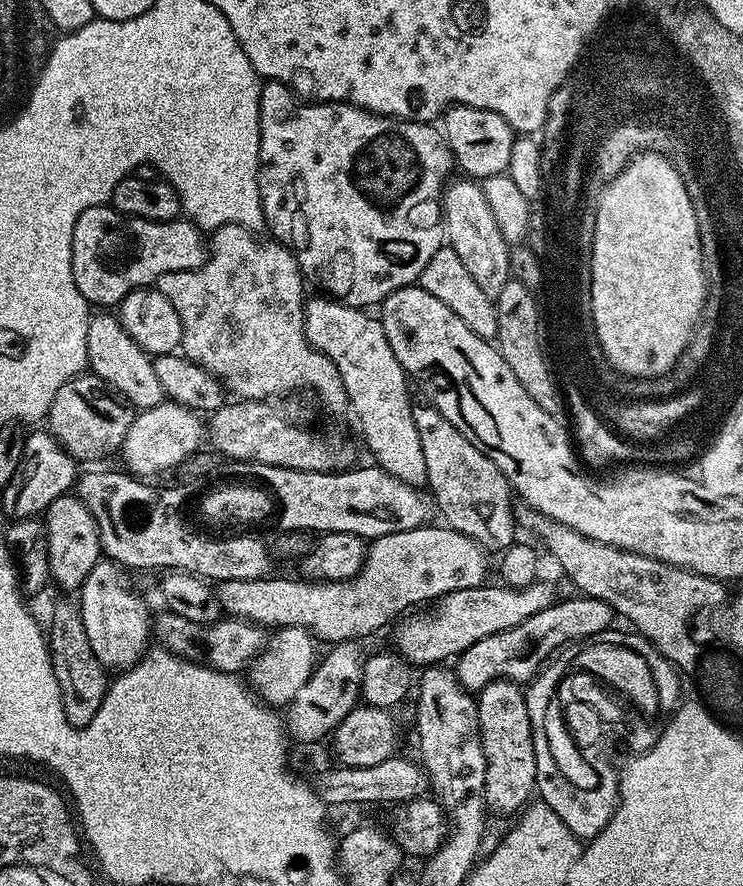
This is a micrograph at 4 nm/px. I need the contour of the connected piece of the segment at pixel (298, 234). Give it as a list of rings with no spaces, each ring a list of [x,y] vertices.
[[[268,82],[261,87],[260,197],[267,231],[272,231],[269,232],[271,239],[294,253],[305,277],[312,279],[313,276],[325,288],[323,291],[339,303],[349,304],[352,308],[361,310],[371,309],[371,304],[379,305],[394,290],[415,285],[420,279],[422,270],[426,270],[426,262],[430,262],[430,258],[434,258],[434,254],[441,248],[442,237],[445,235],[441,199],[445,192],[446,181],[449,179],[448,171],[453,171],[454,161],[441,129],[432,127],[436,126],[419,120],[398,120],[390,116],[380,116],[376,112],[358,108],[355,104],[301,102],[286,84]]]

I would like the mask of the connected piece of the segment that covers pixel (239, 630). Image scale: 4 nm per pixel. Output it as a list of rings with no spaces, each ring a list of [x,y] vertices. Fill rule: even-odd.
[[[167,610],[161,613],[154,620],[155,639],[157,636],[163,647],[183,660],[192,660],[195,664],[204,664],[219,672],[243,673],[266,645],[265,629],[251,624],[249,620],[221,618],[215,624],[199,624]]]

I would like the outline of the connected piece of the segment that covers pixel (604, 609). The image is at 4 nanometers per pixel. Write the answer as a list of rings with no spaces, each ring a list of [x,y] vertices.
[[[572,594],[569,600],[557,599],[546,610],[538,610],[538,614],[526,618],[526,622],[510,630],[502,630],[498,634],[490,634],[490,638],[474,642],[474,646],[455,657],[454,671],[463,688],[473,694],[479,694],[487,684],[495,680],[528,682],[561,648],[604,635],[613,627],[612,620],[614,621],[614,613],[606,602],[583,594]]]

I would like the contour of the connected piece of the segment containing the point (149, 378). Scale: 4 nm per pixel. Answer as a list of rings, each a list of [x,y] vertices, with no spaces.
[[[111,311],[97,312],[100,312],[97,316],[96,313],[89,315],[86,330],[86,354],[91,375],[103,380],[117,397],[123,398],[133,409],[143,410],[165,403],[162,382],[158,382],[158,374],[154,374],[153,357],[144,352],[130,334],[126,334],[119,319],[108,313]]]

